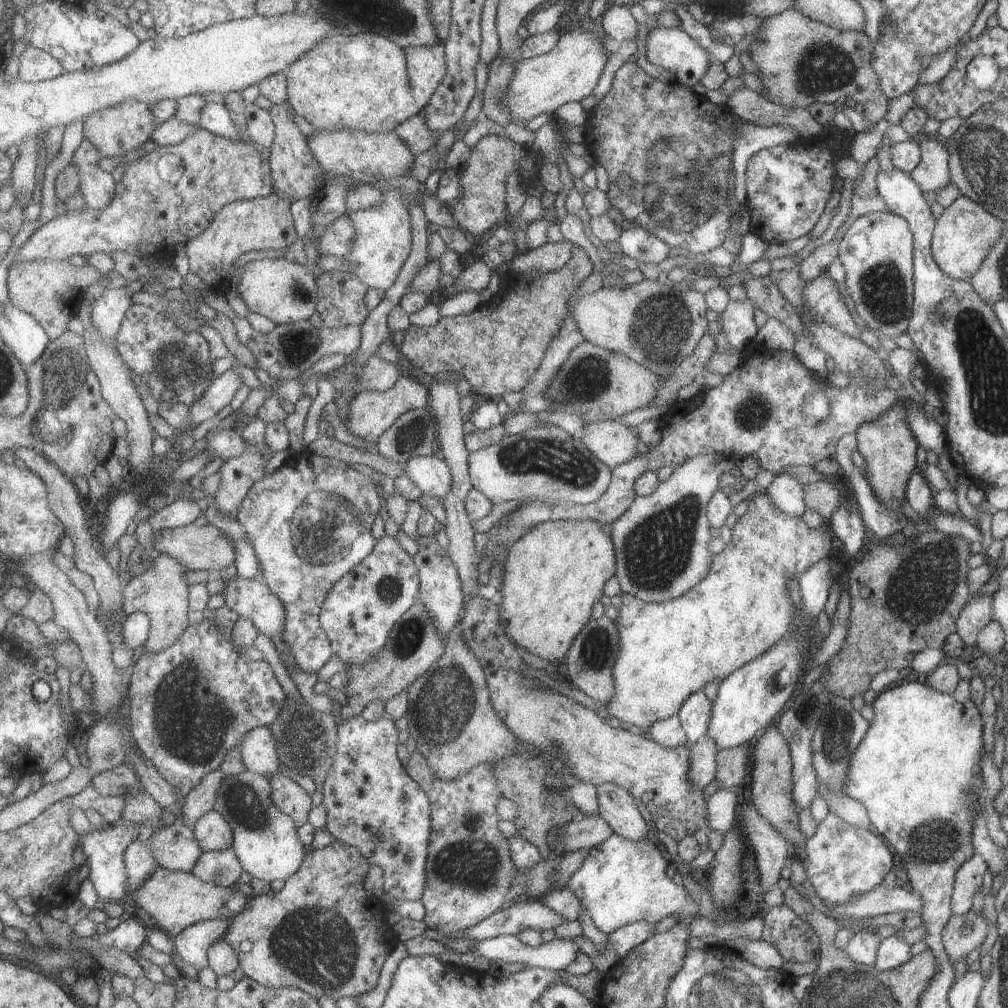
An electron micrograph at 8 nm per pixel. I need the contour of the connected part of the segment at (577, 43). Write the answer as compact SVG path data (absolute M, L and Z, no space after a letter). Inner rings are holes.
M597 24L596 28L597 32L589 32L576 26L573 32L563 32L559 44L551 52L531 59L522 59L517 64L509 90L501 98L501 104L509 108L513 121L530 120L539 114L555 115L561 106L575 104L589 96L609 56L608 48L601 41L606 32L600 24Z

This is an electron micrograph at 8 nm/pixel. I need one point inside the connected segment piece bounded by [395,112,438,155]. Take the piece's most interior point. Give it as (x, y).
(416, 132)

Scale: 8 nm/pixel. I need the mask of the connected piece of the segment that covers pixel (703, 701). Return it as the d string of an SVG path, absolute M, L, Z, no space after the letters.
M703 691L693 692L679 707L676 715L680 720L689 744L694 743L705 735L709 712L711 712L711 702Z

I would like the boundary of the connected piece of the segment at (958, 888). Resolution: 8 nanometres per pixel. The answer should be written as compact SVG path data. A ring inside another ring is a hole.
M977 853L971 854L971 858L957 868L952 884L953 892L949 898L952 915L959 916L970 910L973 896L979 892L985 869L987 869L986 862Z

